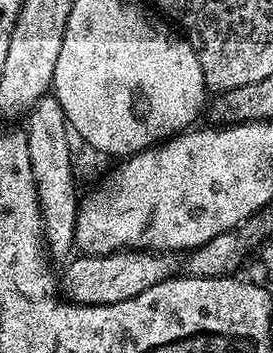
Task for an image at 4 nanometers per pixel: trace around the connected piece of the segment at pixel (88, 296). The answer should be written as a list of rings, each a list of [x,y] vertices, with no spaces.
[[[146,250],[110,252],[108,256],[79,254],[66,261],[63,276],[61,272],[61,292],[76,304],[125,302],[168,279],[176,271],[175,260],[174,255]]]

